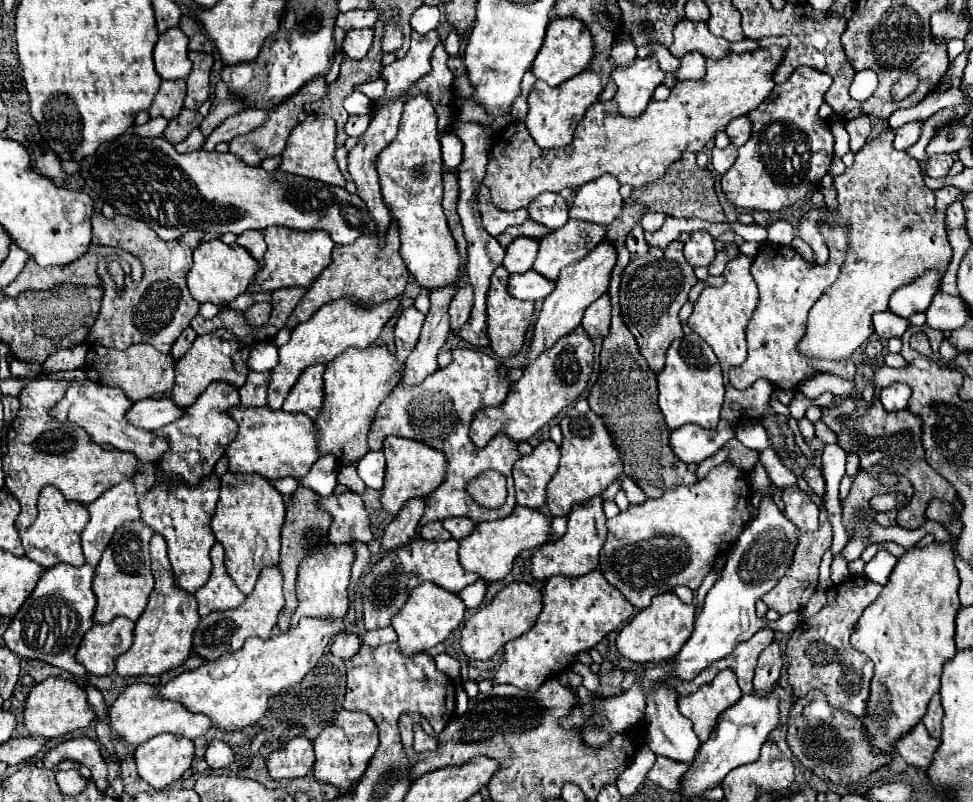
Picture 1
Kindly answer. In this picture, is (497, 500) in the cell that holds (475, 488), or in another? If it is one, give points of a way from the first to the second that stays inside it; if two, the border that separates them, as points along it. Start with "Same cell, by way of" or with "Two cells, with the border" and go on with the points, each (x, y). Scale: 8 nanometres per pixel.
Same cell, by way of (488, 499)

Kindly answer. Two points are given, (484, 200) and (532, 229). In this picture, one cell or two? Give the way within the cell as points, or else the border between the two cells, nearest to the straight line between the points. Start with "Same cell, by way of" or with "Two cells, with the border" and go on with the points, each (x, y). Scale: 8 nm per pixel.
Two cells, with the border (503, 236), (505, 231), (507, 231), (509, 227), (516, 227), (517, 225), (523, 224), (530, 217)

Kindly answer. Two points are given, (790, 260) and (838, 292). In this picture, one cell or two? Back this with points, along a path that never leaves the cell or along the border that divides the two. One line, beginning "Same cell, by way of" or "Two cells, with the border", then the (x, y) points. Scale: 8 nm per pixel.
Two cells, with the border (849, 234), (850, 249), (842, 264), (838, 279), (812, 306), (807, 317), (807, 328), (804, 335)

